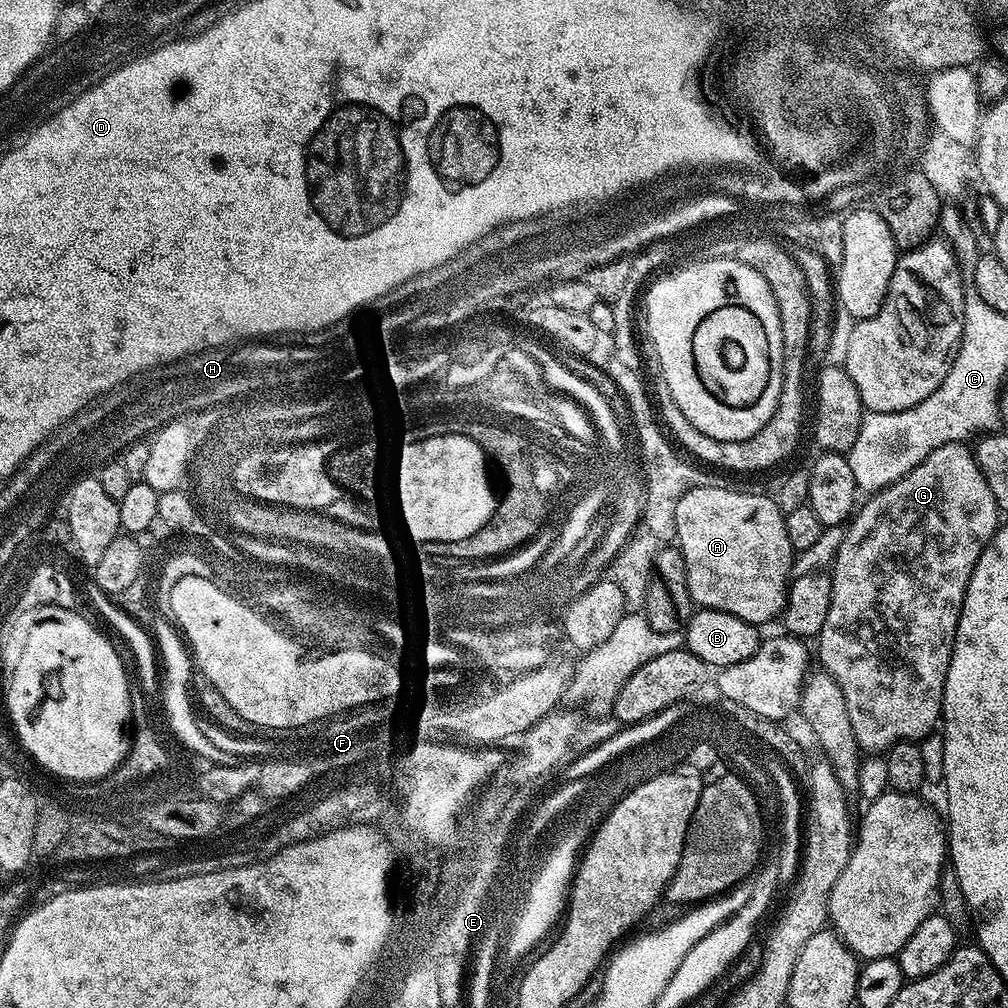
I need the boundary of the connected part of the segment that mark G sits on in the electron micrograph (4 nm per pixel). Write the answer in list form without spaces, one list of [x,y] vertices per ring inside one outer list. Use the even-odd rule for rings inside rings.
[[[964,442],[938,446],[938,450],[934,450],[922,463],[914,466],[914,470],[907,472],[902,479],[886,485],[879,492],[871,493],[865,500],[868,501],[865,504],[863,501],[855,509],[851,519],[847,521],[844,537],[836,551],[836,558],[830,565],[832,593],[830,594],[830,610],[826,614],[826,622],[818,637],[818,643],[820,643],[819,667],[832,677],[832,683],[842,694],[852,733],[861,749],[868,754],[880,754],[902,740],[913,742],[923,740],[941,723],[944,683],[948,673],[948,663],[952,657],[952,641],[958,626],[960,607],[964,601],[966,586],[970,582],[970,574],[982,550],[991,542],[992,535],[997,530],[998,509],[994,494],[978,466],[973,449]]]

